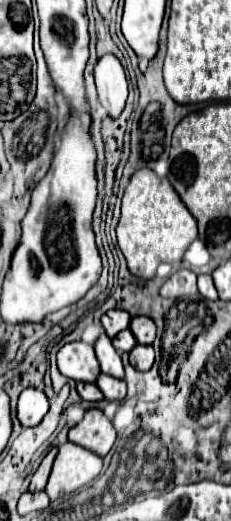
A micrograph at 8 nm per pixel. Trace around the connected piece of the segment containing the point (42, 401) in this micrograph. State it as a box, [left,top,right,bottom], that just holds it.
[18,387,48,427]

